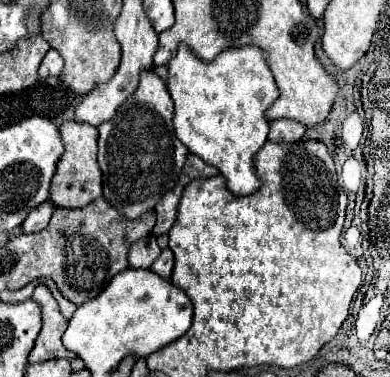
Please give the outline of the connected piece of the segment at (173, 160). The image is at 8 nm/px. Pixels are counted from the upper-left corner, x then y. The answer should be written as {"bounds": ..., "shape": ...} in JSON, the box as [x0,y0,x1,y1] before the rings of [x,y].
{"bounds":[98,70,188,218],"shape":[[[142,70],[136,92],[124,100],[112,120],[98,126],[98,164],[104,174],[104,198],[112,206],[122,208],[122,214],[128,218],[152,210],[160,196],[174,188],[182,172],[188,148],[176,138],[172,116],[174,102],[164,80],[152,70]]]}

